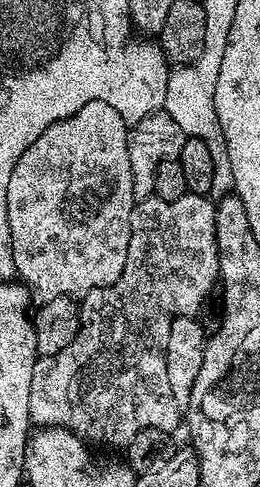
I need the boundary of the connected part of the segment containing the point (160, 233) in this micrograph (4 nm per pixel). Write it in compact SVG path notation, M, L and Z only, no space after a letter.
M190 192L181 196L181 200L161 200L152 196L136 201L131 213L129 252L125 256L125 268L121 272L121 276L117 276L117 280L105 288L93 288L88 294L82 295L79 308L79 331L77 340L73 340L73 344L61 348L61 352L57 352L53 356L36 357L33 364L33 380L29 388L29 412L32 423L36 427L60 426L73 431L78 438L84 439L88 443L100 442L103 446L119 446L119 448L126 448L129 440L133 440L133 436L137 436L137 432L141 432L145 428L161 428L168 432L175 432L178 426L180 429L181 407L177 404L177 400L173 400L173 391L169 385L169 371L165 368L165 348L169 344L169 328L173 324L173 320L198 315L203 301L210 296L214 286L216 289L219 282L219 249L215 231L216 203L210 201L212 201L210 197Z

